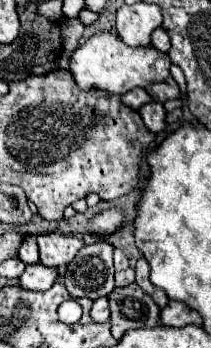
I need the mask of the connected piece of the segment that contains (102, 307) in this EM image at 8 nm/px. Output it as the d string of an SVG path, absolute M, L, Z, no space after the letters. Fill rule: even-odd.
M99 297L99 299L93 301L91 317L93 317L93 321L97 321L97 323L99 323L99 321L101 321L101 323L109 321L109 299L107 299L107 297Z

